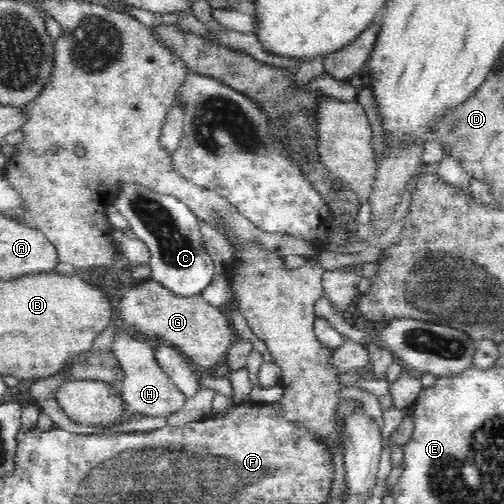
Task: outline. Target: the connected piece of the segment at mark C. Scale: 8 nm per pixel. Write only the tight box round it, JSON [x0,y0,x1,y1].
[109,183,216,297]

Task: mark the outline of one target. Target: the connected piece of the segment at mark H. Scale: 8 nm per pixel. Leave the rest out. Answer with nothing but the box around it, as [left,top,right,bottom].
[112,328,187,418]

